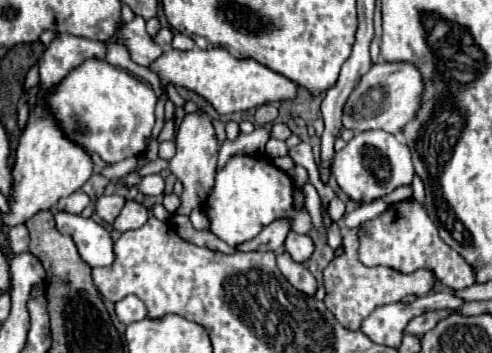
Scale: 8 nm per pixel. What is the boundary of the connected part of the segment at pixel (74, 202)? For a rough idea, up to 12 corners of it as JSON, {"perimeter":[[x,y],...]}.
{"perimeter":[[85,193],[73,195],[57,203],[59,211],[79,215],[91,203]]}

